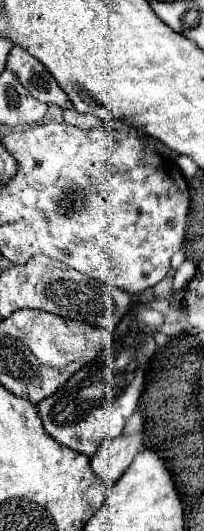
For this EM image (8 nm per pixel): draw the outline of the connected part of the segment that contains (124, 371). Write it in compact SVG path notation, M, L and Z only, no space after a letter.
M133 300L127 314L111 332L107 348L89 366L73 374L65 386L37 404L37 414L41 414L45 432L61 446L77 450L85 456L93 456L101 442L119 436L127 418L137 410L149 358L157 352L155 332L161 324L161 312Z

